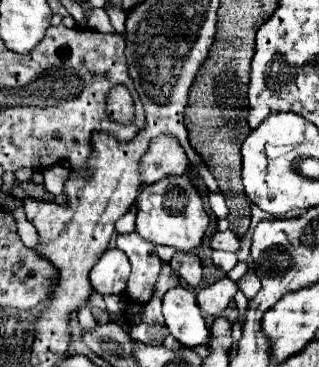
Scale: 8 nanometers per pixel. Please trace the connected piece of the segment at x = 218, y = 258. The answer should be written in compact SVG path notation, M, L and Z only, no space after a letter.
M215 250L211 258L213 258L213 264L219 266L223 272L233 270L233 266L237 264L237 254L233 254L233 252L221 252L221 250Z

